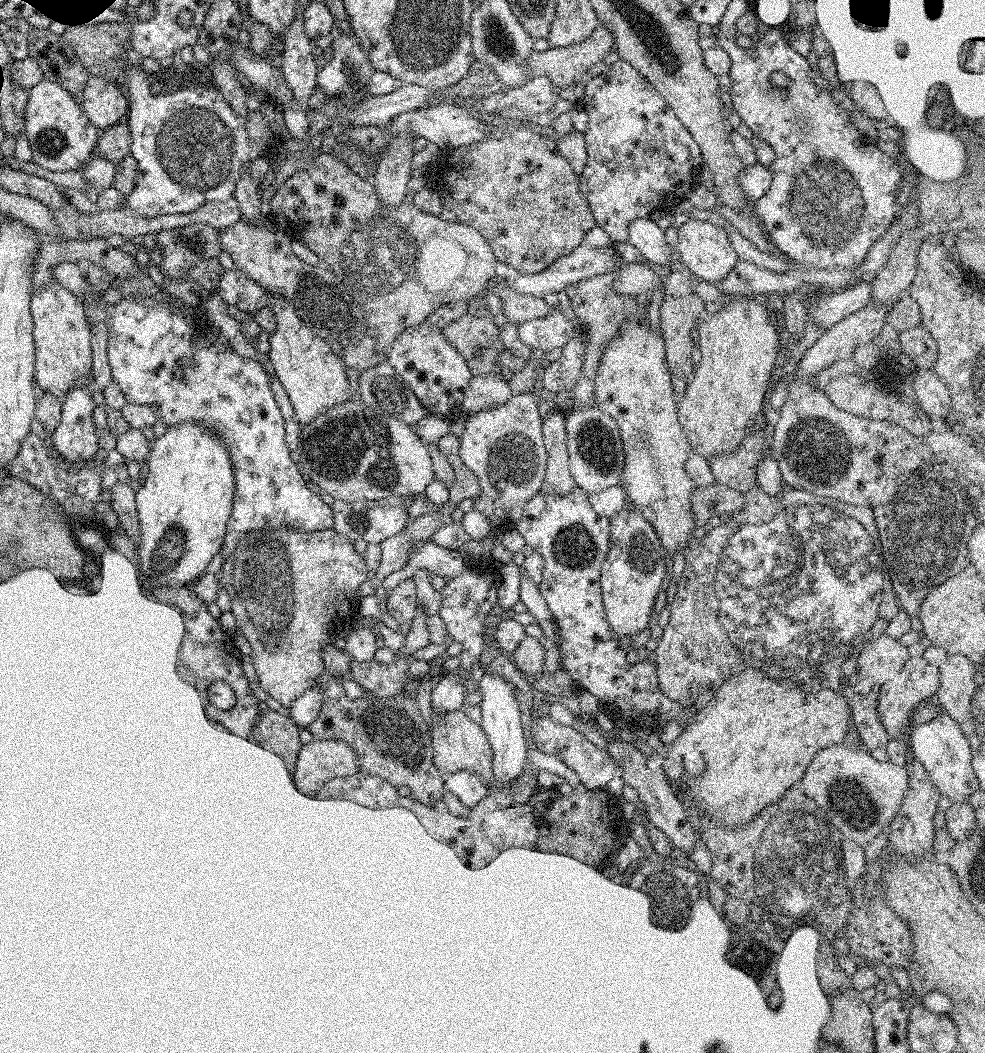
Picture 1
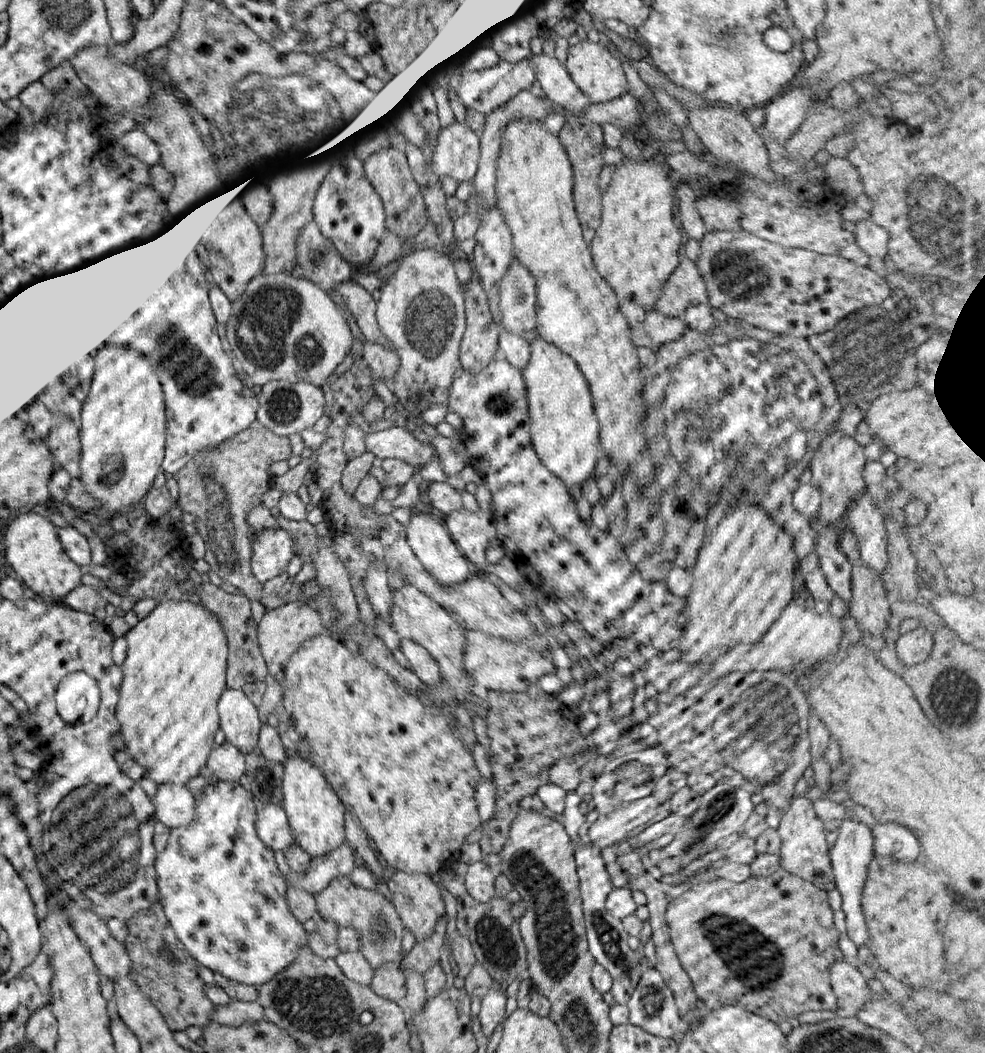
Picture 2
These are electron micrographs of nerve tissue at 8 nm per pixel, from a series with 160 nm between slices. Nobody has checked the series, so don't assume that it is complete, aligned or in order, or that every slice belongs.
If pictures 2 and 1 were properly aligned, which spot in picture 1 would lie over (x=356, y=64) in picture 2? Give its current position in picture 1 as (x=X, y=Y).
(x=439, y=198)

